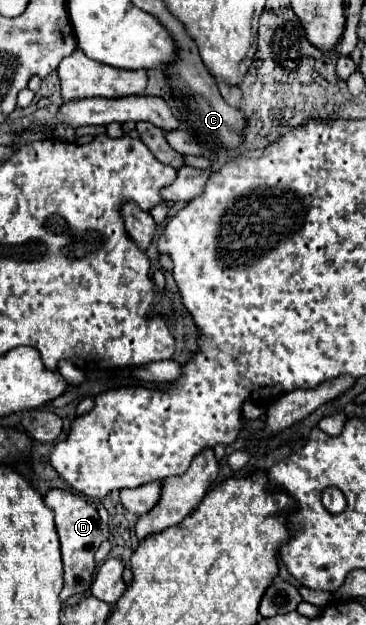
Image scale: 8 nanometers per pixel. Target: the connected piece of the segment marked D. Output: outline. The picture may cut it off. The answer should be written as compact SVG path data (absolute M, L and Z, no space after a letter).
M48 489L44 503L54 511L56 529L60 537L60 551L64 561L64 589L60 593L60 599L66 601L74 593L86 593L92 585L96 563L94 553L98 551L100 543L108 539L110 527L108 527L108 511L100 501L88 501L82 495L76 495L68 489Z

